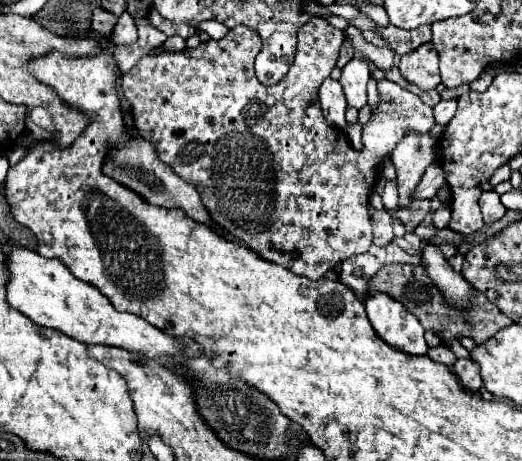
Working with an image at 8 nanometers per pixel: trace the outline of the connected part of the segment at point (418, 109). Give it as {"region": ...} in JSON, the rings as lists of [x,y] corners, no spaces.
{"region":[[[313,17],[297,33],[297,53],[295,53],[295,61],[293,61],[289,73],[277,85],[271,85],[271,87],[261,85],[259,79],[255,77],[253,61],[255,61],[257,53],[261,51],[261,39],[259,39],[259,33],[255,29],[247,27],[247,25],[233,27],[233,29],[229,29],[229,33],[223,39],[219,39],[219,41],[209,39],[207,43],[201,43],[197,49],[183,49],[183,51],[177,51],[177,53],[161,51],[161,53],[145,55],[145,57],[139,59],[139,65],[135,65],[129,73],[125,73],[121,77],[121,91],[123,91],[125,101],[131,107],[135,131],[155,147],[159,159],[163,163],[167,163],[173,169],[173,173],[177,173],[187,183],[195,185],[195,189],[199,191],[201,201],[207,207],[213,223],[219,225],[221,231],[229,233],[235,241],[243,241],[245,245],[249,245],[249,249],[253,249],[263,259],[273,261],[273,263],[289,269],[289,271],[303,275],[303,277],[309,277],[309,279],[321,279],[337,263],[345,261],[351,255],[361,255],[371,247],[373,233],[371,233],[371,217],[369,217],[369,195],[375,187],[375,173],[379,171],[379,165],[383,163],[383,159],[387,159],[391,155],[391,151],[397,147],[397,143],[399,143],[399,139],[403,139],[403,135],[407,135],[409,131],[427,133],[429,129],[435,127],[435,115],[433,115],[433,109],[429,105],[425,105],[415,93],[399,87],[397,83],[393,83],[389,79],[381,79],[381,81],[377,81],[379,105],[377,105],[377,109],[373,109],[371,119],[363,125],[363,149],[361,151],[353,149],[347,135],[343,131],[339,131],[337,127],[331,127],[323,119],[319,99],[317,99],[317,91],[319,91],[323,79],[327,79],[331,69],[335,67],[343,39],[345,39],[345,35],[343,35],[341,29],[335,29],[333,25],[329,25],[321,17]]]}

